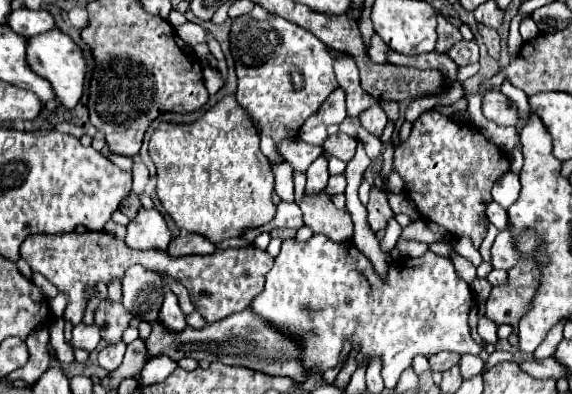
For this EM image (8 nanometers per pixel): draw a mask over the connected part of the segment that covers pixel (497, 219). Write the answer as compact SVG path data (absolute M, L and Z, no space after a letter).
M490 203L490 207L486 209L486 215L488 215L488 219L490 219L490 223L496 227L496 229L506 229L506 225L508 225L508 215L506 215L506 211L498 205L498 203Z

